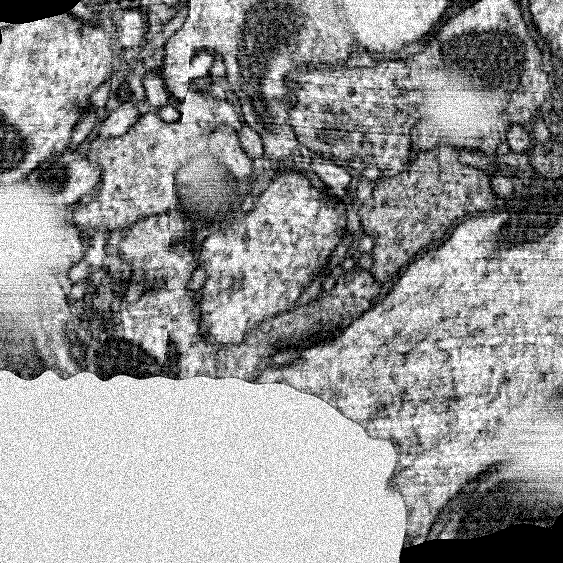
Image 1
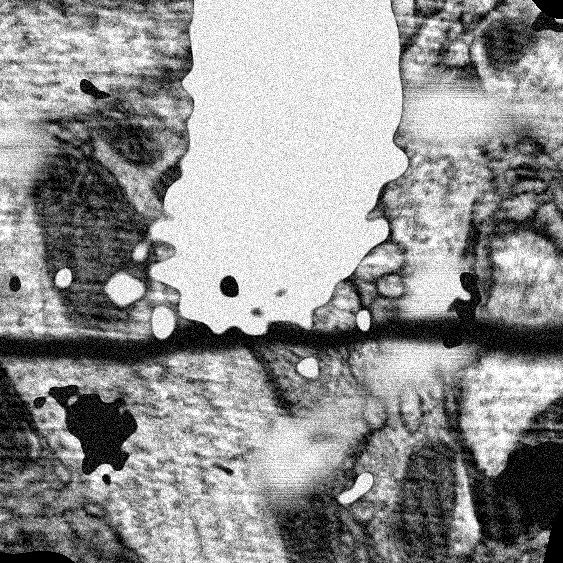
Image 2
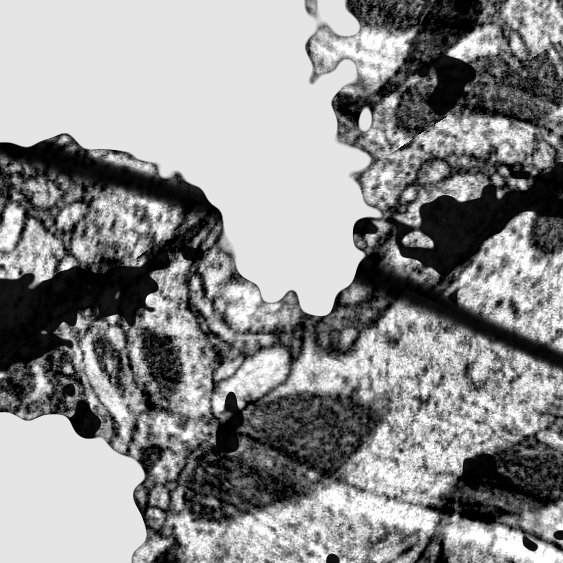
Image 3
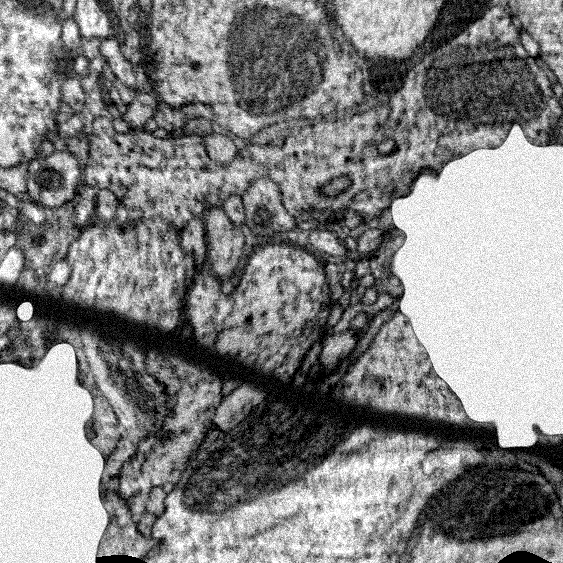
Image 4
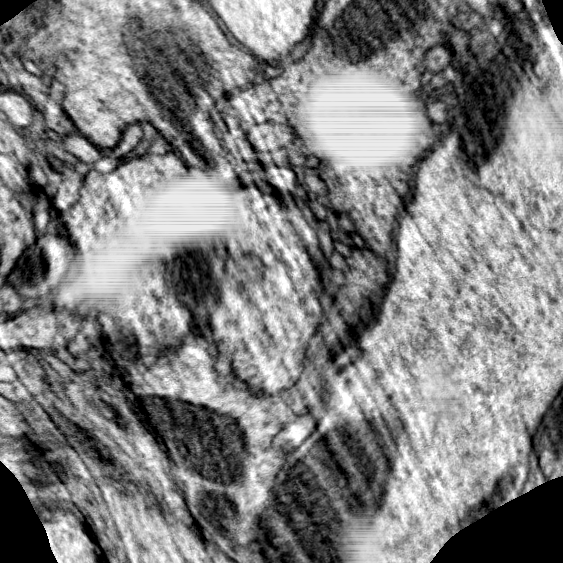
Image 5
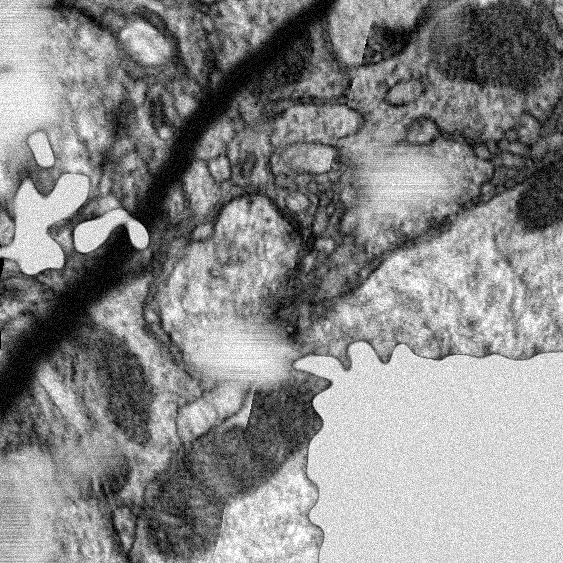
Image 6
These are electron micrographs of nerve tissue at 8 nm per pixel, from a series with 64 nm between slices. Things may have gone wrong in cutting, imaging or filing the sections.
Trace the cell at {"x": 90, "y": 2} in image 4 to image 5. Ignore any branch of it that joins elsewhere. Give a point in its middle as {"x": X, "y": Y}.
{"x": 14, "y": 106}

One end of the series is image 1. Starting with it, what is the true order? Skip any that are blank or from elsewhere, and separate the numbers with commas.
1, 5, 2, 6, 3, 4

